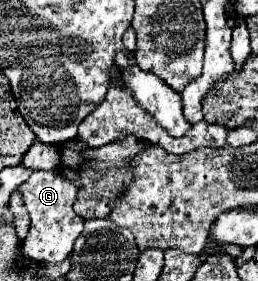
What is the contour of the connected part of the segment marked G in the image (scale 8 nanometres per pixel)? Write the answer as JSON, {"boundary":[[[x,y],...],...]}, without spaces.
{"boundary":[[[58,169],[34,171],[28,181],[20,185],[20,193],[24,195],[24,203],[32,219],[27,242],[23,244],[22,251],[39,263],[62,263],[72,253],[72,245],[84,227],[84,219],[78,217],[72,209],[78,195],[76,185],[68,183],[68,179],[64,179]]]}

